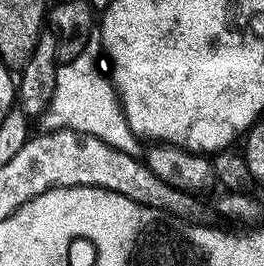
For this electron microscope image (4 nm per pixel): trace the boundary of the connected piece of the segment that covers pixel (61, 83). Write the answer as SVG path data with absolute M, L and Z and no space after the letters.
M100 31L89 34L86 46L74 60L65 62L58 83L41 116L40 125L44 130L71 130L94 133L104 141L139 154L145 150L126 117L121 103L117 99L116 85L107 73L104 60L104 37Z

